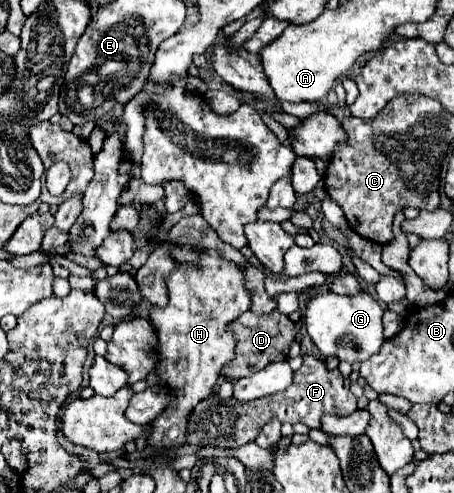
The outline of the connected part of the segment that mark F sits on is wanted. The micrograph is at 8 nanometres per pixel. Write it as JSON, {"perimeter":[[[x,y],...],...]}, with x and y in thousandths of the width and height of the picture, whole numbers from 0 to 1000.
{"perimeter":[[[687,718],[670,722],[670,734],[661,751],[648,755],[648,775],[634,791],[617,799],[599,799],[573,811],[551,815],[524,815],[520,807],[507,807],[502,815],[485,815],[480,803],[463,803],[458,811],[441,815],[423,844],[419,844],[419,872],[414,872],[414,901],[458,901],[471,905],[476,892],[493,897],[498,909],[524,909],[533,901],[546,901],[564,888],[573,868],[599,852],[612,848],[617,856],[665,856],[678,868],[705,868],[705,844],[709,840],[753,840],[767,844],[784,832],[784,803],[758,787],[753,759],[744,751],[722,751],[714,730],[692,726]]]}

